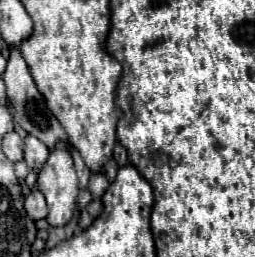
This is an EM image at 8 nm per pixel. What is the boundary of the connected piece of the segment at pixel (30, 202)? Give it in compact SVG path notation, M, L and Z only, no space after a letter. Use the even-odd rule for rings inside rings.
M33 187L31 193L25 197L25 211L27 211L27 215L29 215L33 221L47 217L49 209L47 209L45 197L43 197L43 193L41 193L39 189Z

